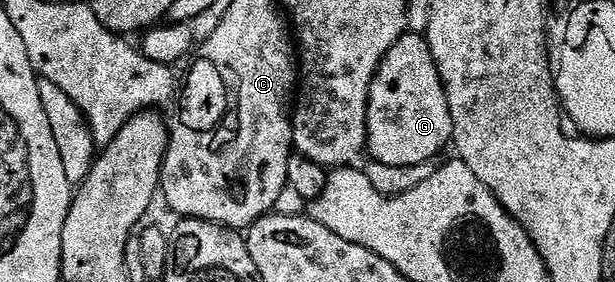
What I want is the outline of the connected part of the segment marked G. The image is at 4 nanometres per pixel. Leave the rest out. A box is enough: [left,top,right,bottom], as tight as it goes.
[367,31,454,167]

